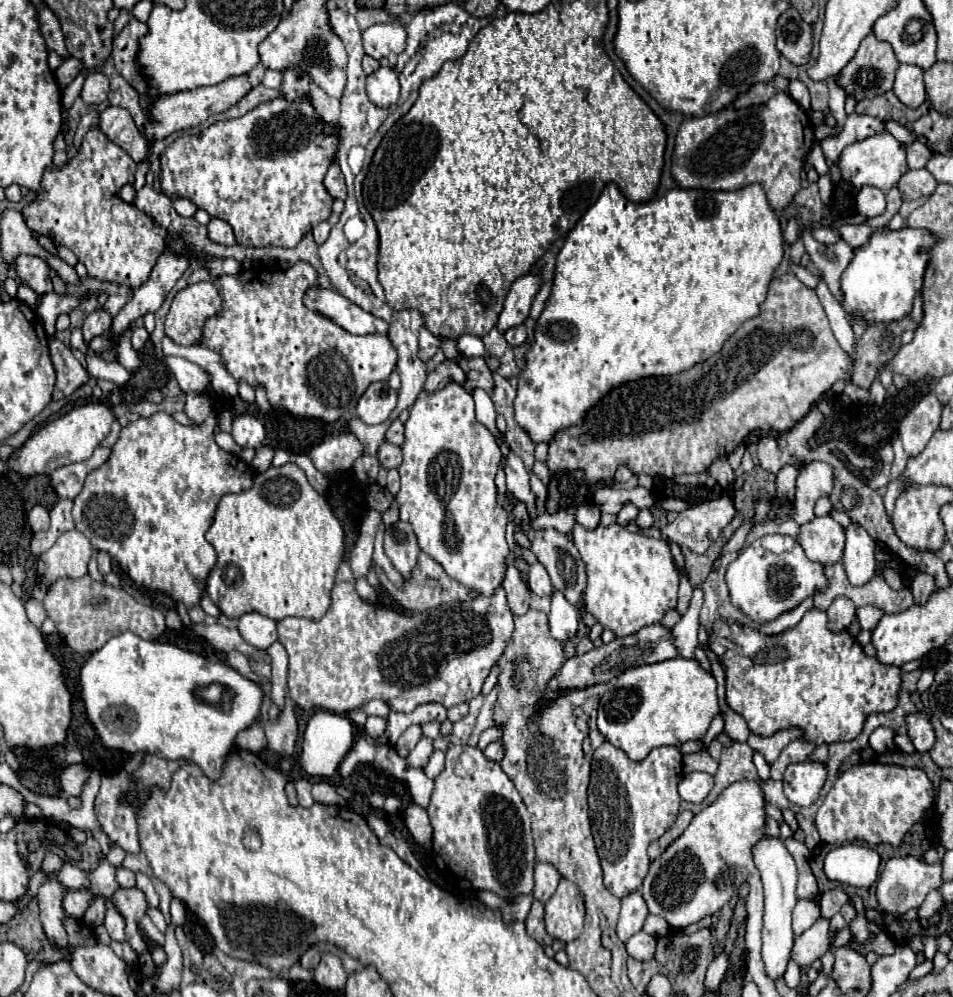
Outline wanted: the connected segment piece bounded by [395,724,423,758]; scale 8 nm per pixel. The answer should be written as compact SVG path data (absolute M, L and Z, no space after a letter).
M409 726L403 734L401 734L401 738L397 740L397 744L395 744L395 748L397 748L397 752L399 752L399 756L403 756L403 758L407 758L407 754L415 748L415 744L419 742L419 738L423 736L423 732L421 732L421 726Z

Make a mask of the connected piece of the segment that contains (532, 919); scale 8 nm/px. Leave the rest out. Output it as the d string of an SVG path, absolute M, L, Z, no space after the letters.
M533 900L533 906L531 906L531 912L529 912L527 920L525 920L525 926L527 926L527 934L531 938L535 938L541 946L551 946L553 944L553 938L545 930L543 904L539 900Z

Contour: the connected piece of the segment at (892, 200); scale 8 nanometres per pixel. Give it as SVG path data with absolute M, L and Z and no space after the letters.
M895 186L895 188L891 188L891 190L887 192L887 210L885 210L885 214L883 214L883 216L877 216L875 222L873 222L873 218L867 220L867 224L869 224L869 226L885 226L885 224L893 218L893 214L899 212L899 208L901 208L901 192L899 192L899 188Z

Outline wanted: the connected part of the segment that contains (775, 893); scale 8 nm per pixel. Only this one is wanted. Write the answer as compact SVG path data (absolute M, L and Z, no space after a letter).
M763 836L753 848L755 866L761 872L763 888L765 888L765 916L763 916L763 962L767 974L775 980L783 976L789 952L793 948L793 932L791 932L791 912L797 902L795 886L797 886L797 866L793 856L787 852L781 838Z

